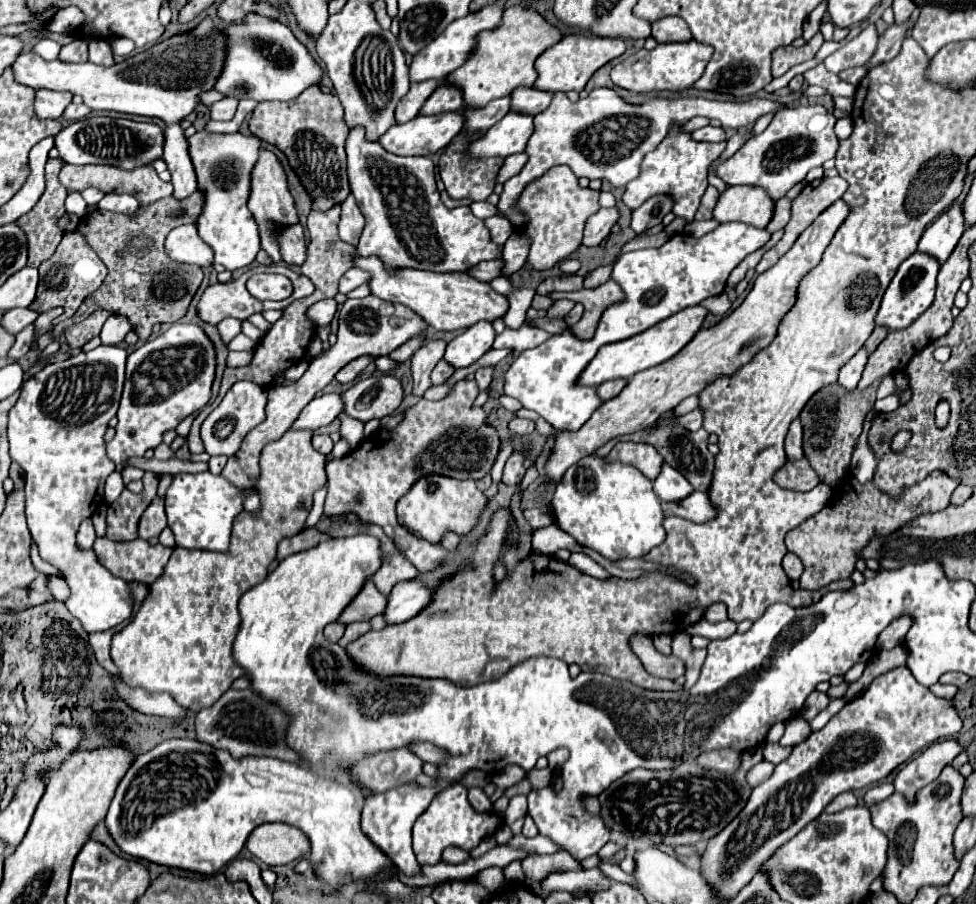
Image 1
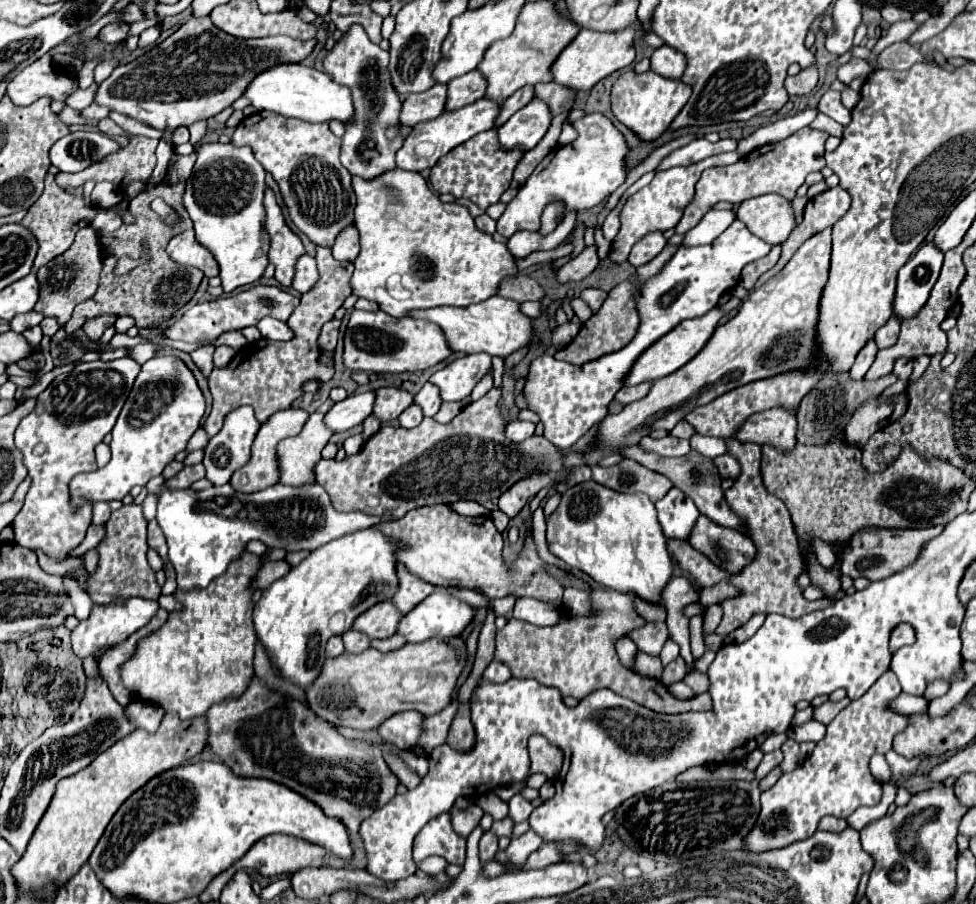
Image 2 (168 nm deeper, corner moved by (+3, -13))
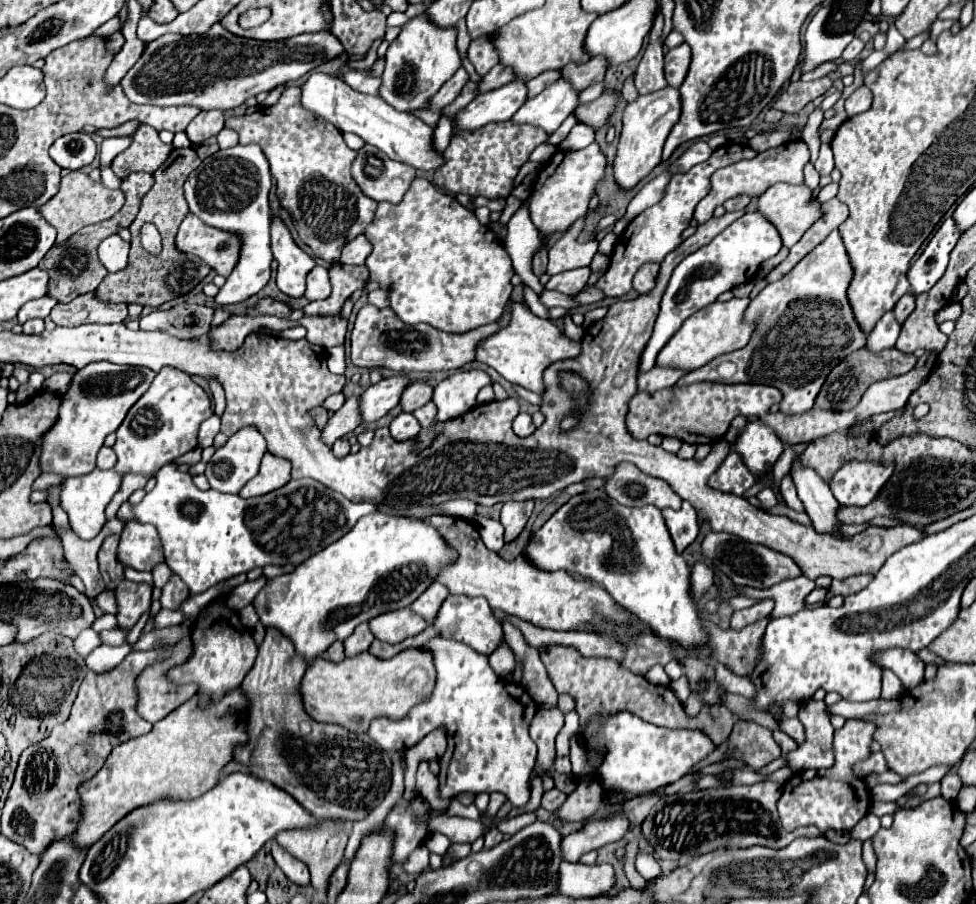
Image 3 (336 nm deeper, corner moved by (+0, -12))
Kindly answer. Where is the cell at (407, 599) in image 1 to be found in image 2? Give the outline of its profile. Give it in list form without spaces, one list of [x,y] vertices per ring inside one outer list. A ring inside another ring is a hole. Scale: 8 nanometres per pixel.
[[[447,592],[429,594],[415,610],[399,620],[399,634],[407,642],[423,642],[427,638],[451,638],[463,632],[473,618],[469,604],[453,598]]]

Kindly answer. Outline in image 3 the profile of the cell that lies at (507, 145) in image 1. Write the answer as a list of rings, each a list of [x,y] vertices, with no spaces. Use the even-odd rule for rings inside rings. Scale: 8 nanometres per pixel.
[[[566,79],[548,85],[540,95],[528,99],[512,117],[514,123],[532,123],[542,127],[548,135],[554,133],[562,121],[578,107],[580,91]]]

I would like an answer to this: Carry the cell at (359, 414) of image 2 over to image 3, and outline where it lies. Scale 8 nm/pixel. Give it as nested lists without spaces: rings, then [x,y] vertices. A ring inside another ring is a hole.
[[[392,375],[376,385],[370,385],[360,395],[360,411],[364,421],[376,421],[400,403],[400,395],[410,379],[406,375]]]

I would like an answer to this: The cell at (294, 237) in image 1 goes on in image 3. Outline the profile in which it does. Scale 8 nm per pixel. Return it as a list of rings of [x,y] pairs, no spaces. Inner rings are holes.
[[[316,265],[310,275],[308,275],[308,287],[306,287],[306,299],[308,301],[318,301],[318,299],[326,299],[330,295],[330,277],[328,277],[328,269]]]

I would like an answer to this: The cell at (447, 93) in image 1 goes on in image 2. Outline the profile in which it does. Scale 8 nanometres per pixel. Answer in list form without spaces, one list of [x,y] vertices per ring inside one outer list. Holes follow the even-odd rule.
[[[471,70],[459,78],[453,78],[447,84],[447,102],[445,102],[445,112],[453,112],[459,110],[467,104],[477,102],[479,98],[483,98],[485,92],[485,80],[479,72]]]

